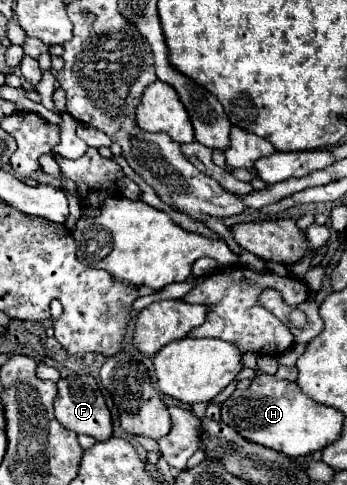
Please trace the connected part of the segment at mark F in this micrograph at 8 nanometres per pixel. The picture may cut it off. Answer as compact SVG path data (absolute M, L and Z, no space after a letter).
M76 374L76 376L66 376L58 380L58 396L54 400L54 412L56 412L56 420L76 432L76 434L88 434L96 440L108 440L112 436L112 418L110 418L110 410L106 408L104 396L96 384L96 380L92 376L84 376L84 374Z

